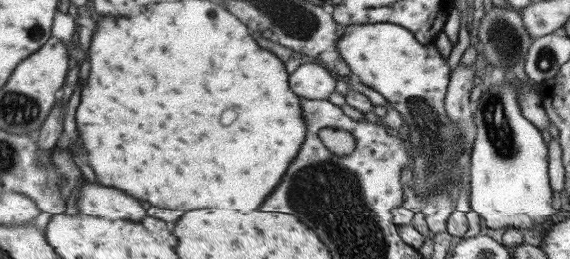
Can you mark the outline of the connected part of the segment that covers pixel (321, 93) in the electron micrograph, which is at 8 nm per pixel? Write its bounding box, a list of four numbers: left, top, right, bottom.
[288,63,337,99]

